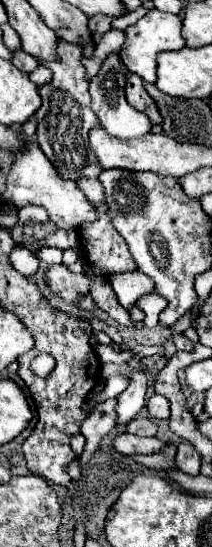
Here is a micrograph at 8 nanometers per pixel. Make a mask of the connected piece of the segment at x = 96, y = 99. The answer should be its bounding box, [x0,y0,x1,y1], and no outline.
[89,52,151,140]

